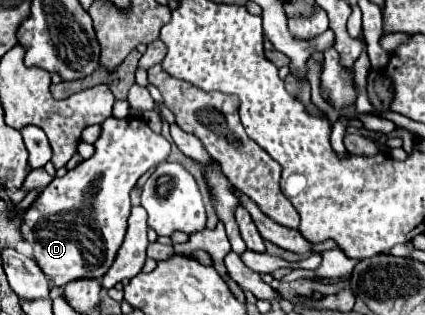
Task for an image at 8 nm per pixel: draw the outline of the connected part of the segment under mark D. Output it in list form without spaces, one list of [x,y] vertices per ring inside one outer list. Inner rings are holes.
[[[112,116],[106,118],[102,122],[102,134],[94,142],[94,146],[96,152],[90,160],[82,160],[74,170],[68,170],[68,174],[60,178],[60,186],[56,186],[54,182],[54,190],[58,192],[58,196],[54,192],[54,202],[42,202],[42,196],[38,196],[38,202],[34,202],[22,218],[22,224],[30,228],[28,232],[22,232],[22,238],[32,244],[32,258],[58,288],[66,286],[66,282],[72,282],[74,278],[98,280],[108,272],[126,234],[126,220],[130,214],[130,190],[136,186],[144,172],[164,162],[170,154],[170,142],[162,134],[152,132],[144,120],[132,116],[124,120]]]

